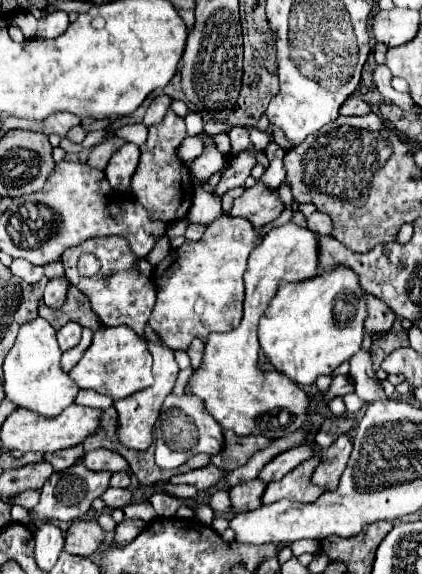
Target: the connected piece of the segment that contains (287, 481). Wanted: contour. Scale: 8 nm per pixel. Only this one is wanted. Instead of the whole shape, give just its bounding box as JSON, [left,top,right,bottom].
[263,456,325,504]

